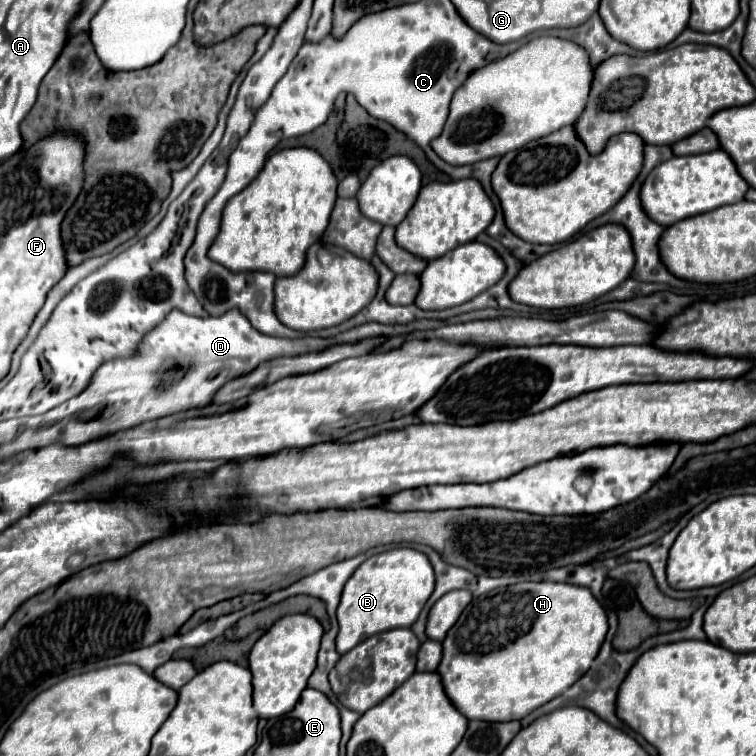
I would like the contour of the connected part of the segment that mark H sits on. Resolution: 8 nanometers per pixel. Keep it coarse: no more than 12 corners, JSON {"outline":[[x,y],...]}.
{"outline":[[583,586],[473,598],[437,672],[469,720],[521,720],[589,670]]}

